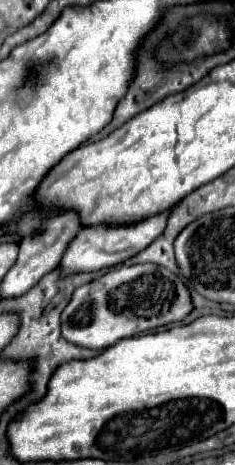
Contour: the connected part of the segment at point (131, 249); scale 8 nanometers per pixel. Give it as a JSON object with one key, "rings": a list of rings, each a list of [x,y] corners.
{"rings":[[[168,212],[156,214],[140,224],[134,226],[96,226],[96,228],[82,228],[78,232],[76,238],[72,238],[72,244],[68,244],[66,252],[60,258],[60,274],[62,276],[72,276],[72,274],[80,274],[80,272],[96,272],[102,268],[110,268],[116,266],[118,262],[124,262],[132,256],[136,256],[140,250],[144,250],[146,246],[150,246],[152,238],[158,238],[164,228],[166,228],[166,218]]]}

